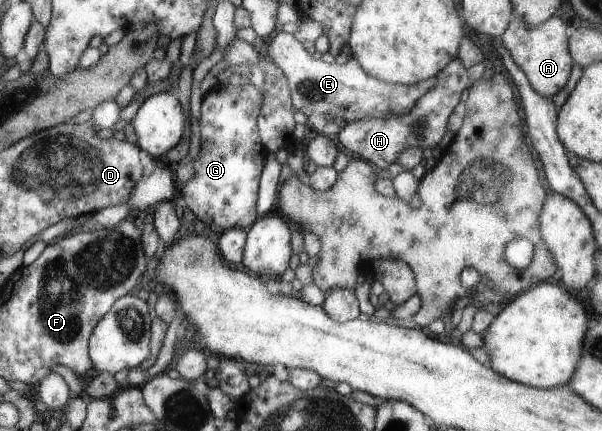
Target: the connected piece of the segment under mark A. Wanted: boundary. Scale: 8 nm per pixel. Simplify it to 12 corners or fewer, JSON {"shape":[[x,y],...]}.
{"shape":[[512,17],[499,39],[541,96],[567,84],[567,26]]}

